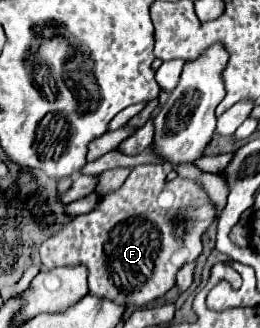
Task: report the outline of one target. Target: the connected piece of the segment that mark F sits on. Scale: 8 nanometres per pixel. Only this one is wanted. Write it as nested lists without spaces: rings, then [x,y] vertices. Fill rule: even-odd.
[[[147,164],[137,166],[131,170],[129,178],[123,186],[115,192],[101,196],[99,204],[81,216],[75,216],[63,230],[55,232],[41,244],[41,262],[43,266],[57,268],[57,266],[77,266],[85,264],[89,268],[89,292],[99,298],[109,298],[117,304],[127,306],[147,306],[149,302],[161,298],[169,288],[175,286],[175,276],[183,264],[197,260],[203,252],[203,234],[209,224],[219,216],[215,204],[209,200],[207,192],[197,180],[189,178],[175,178],[167,180],[167,174],[161,164]],[[163,190],[171,190],[175,194],[175,202],[169,210],[157,208],[157,196]]]

